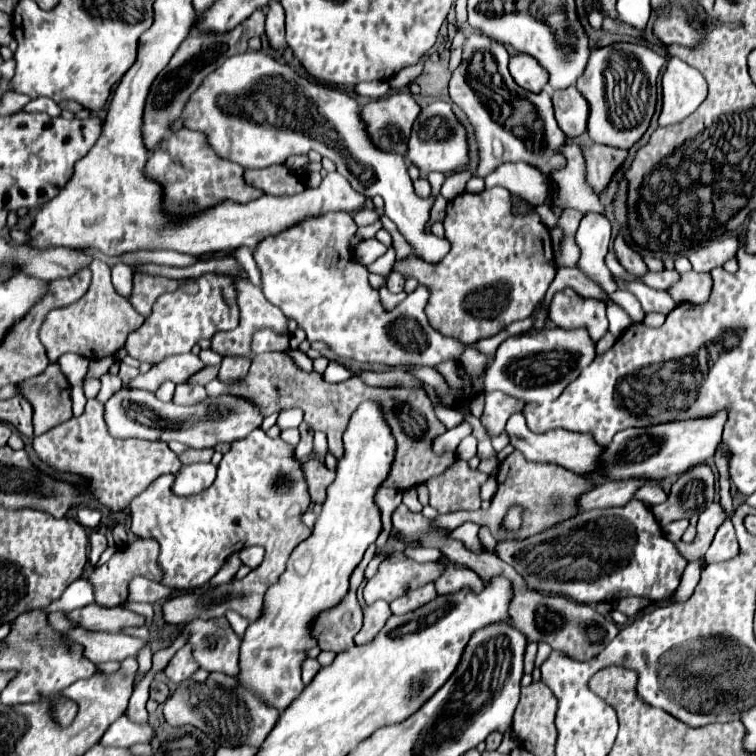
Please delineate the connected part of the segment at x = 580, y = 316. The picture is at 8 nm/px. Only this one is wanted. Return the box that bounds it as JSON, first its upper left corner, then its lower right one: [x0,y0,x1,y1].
[549,287,609,341]

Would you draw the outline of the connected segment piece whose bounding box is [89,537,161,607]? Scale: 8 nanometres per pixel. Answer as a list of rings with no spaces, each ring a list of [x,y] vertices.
[[[143,537],[135,539],[133,543],[127,543],[127,545],[119,547],[115,551],[115,555],[105,565],[97,567],[89,575],[89,581],[95,585],[95,601],[97,601],[97,605],[105,605],[105,607],[123,605],[125,599],[127,599],[127,595],[129,595],[129,583],[137,575],[161,583],[161,567],[157,565],[157,553],[159,553],[157,541],[143,539]]]

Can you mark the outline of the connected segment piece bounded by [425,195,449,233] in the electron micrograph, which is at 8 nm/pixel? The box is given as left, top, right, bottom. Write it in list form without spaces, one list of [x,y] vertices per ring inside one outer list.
[[[437,195],[437,197],[435,197],[433,209],[431,209],[431,213],[429,213],[429,225],[425,225],[425,229],[429,229],[429,233],[431,233],[431,225],[433,225],[433,223],[445,219],[445,205],[447,205],[447,203],[449,203],[449,201],[447,201],[443,195]]]

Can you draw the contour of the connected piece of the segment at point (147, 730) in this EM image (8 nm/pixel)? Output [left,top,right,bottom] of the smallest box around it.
[101,715,153,749]

